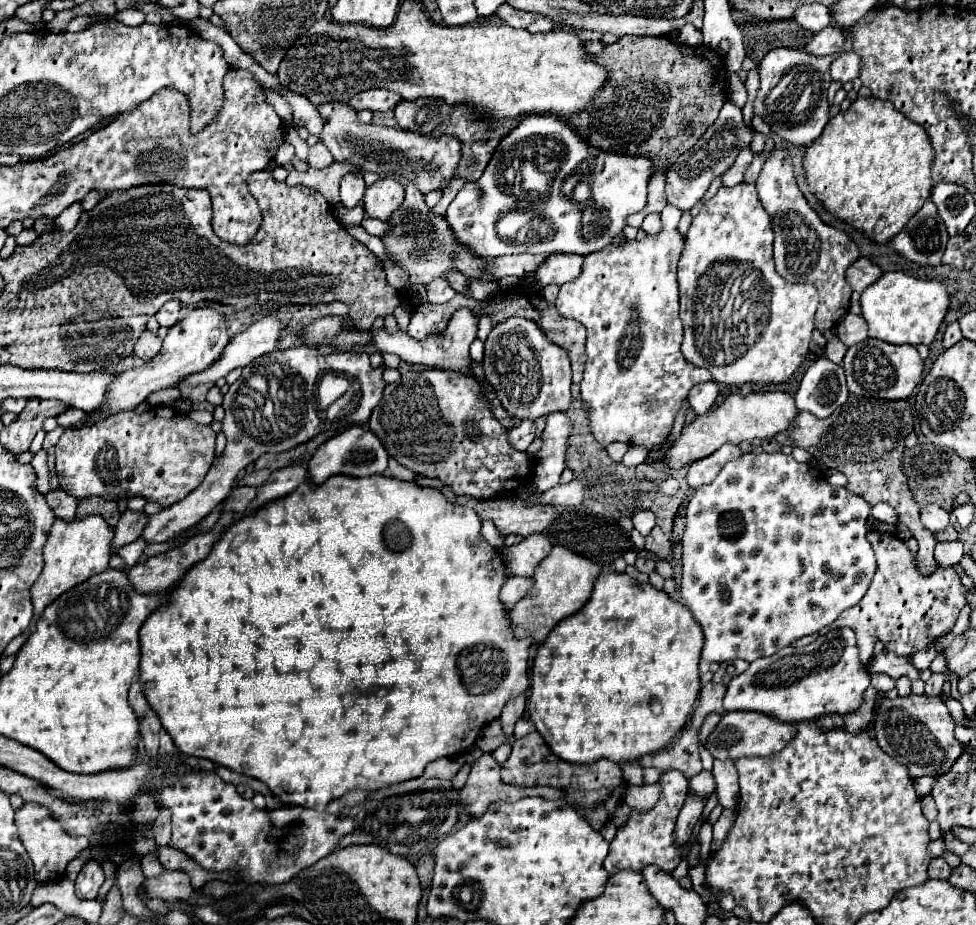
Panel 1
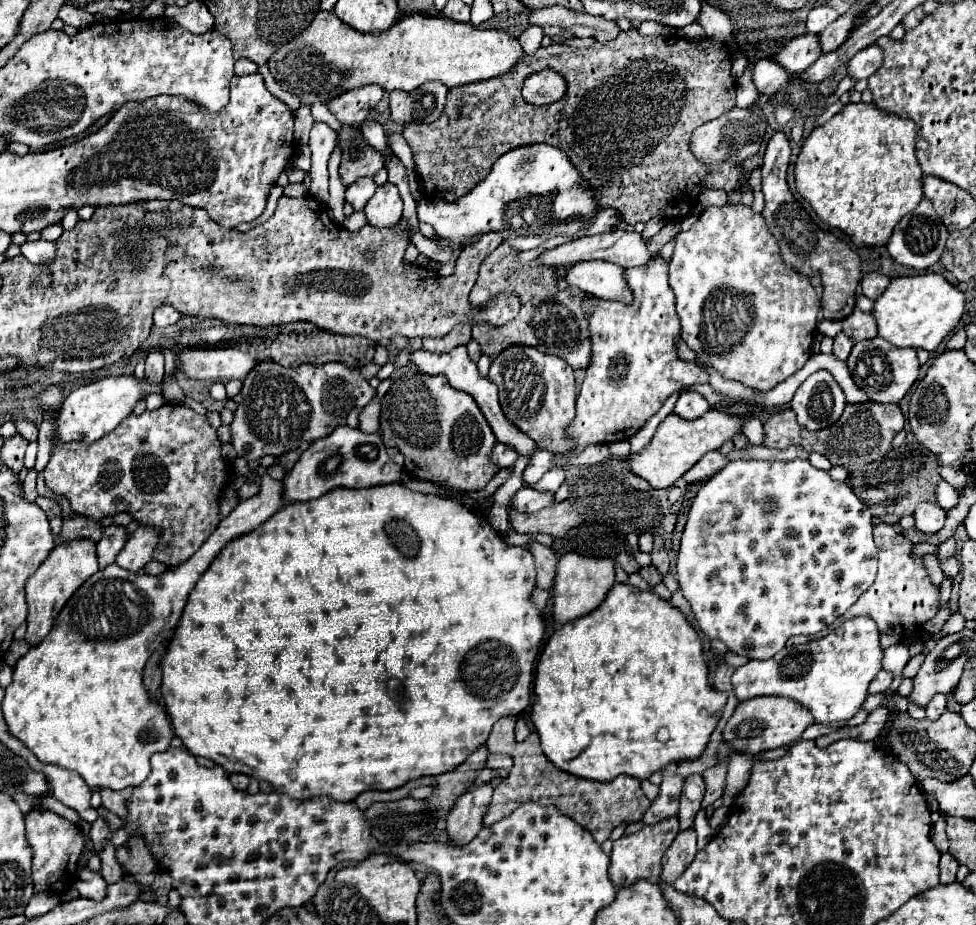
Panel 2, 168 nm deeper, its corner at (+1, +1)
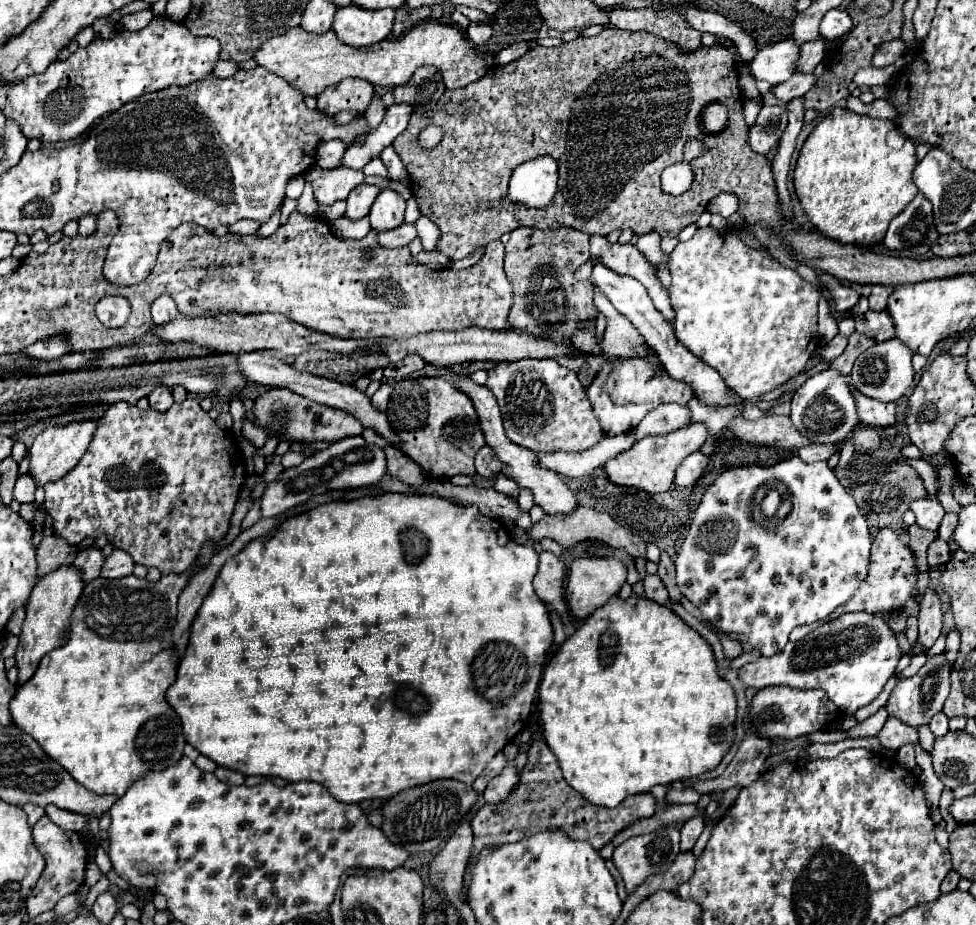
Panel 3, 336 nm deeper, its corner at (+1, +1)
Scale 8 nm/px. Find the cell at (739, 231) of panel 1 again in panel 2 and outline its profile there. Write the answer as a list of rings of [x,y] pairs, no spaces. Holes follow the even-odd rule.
[[[741,202],[705,208],[687,232],[677,234],[669,276],[681,320],[681,338],[705,366],[715,368],[723,378],[767,390],[787,380],[807,362],[817,326],[819,298],[807,276],[783,264],[777,240],[767,230],[761,212],[753,212],[751,206]]]

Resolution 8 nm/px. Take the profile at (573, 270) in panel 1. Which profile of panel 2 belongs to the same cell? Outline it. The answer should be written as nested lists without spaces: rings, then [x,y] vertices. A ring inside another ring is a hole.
[[[579,262],[565,272],[569,286],[577,286],[587,294],[601,296],[607,300],[631,302],[631,292],[623,284],[623,268],[611,262]]]

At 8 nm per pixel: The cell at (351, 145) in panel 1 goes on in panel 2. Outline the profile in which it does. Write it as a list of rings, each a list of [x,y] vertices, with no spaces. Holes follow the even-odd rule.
[[[343,126],[337,132],[337,146],[343,152],[339,174],[345,186],[353,184],[361,176],[375,176],[385,166],[383,154],[369,146],[355,126]]]

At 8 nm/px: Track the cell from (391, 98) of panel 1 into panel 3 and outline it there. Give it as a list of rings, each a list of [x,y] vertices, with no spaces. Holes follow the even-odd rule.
[[[341,80],[317,96],[317,110],[327,116],[335,116],[341,110],[359,110],[363,114],[373,94],[375,90],[367,80]]]

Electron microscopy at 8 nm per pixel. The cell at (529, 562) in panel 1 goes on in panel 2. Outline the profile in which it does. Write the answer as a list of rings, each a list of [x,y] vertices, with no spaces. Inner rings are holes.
[[[535,540],[529,542],[529,552],[535,558],[535,570],[537,570],[537,586],[539,588],[551,588],[553,576],[555,576],[555,564],[557,556],[549,546],[543,546]]]

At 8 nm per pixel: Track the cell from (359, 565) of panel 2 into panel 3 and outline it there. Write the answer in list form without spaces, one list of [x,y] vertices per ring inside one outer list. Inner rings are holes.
[[[387,494],[387,496],[377,496],[377,498],[337,500],[337,502],[321,504],[317,508],[311,508],[305,514],[287,518],[271,538],[255,540],[253,544],[243,548],[243,552],[239,552],[239,556],[233,556],[231,560],[227,560],[219,578],[215,580],[217,582],[215,588],[209,592],[207,600],[203,602],[203,608],[199,610],[199,616],[195,618],[195,624],[191,628],[189,646],[185,650],[185,656],[179,662],[179,668],[177,668],[177,678],[171,684],[171,688],[167,690],[167,702],[179,714],[181,724],[183,724],[183,734],[185,734],[187,742],[193,744],[203,756],[211,758],[217,766],[237,770],[245,776],[279,776],[287,782],[301,782],[301,780],[319,782],[339,802],[361,802],[361,800],[377,800],[377,798],[387,800],[401,790],[409,790],[409,788],[423,786],[427,782],[443,780],[443,778],[453,778],[453,780],[459,780],[459,782],[465,782],[465,784],[473,784],[475,778],[487,766],[487,762],[495,754],[499,754],[505,748],[505,744],[509,744],[523,730],[523,726],[525,726],[525,722],[531,714],[531,706],[533,706],[533,700],[535,700],[535,694],[537,694],[537,688],[539,688],[539,682],[541,682],[541,674],[543,674],[543,668],[545,668],[545,662],[547,662],[547,654],[549,654],[551,644],[553,644],[553,626],[551,626],[551,618],[549,618],[549,608],[547,608],[547,604],[543,604],[543,600],[539,600],[539,596],[533,590],[533,578],[537,574],[537,564],[539,564],[537,558],[539,558],[537,552],[529,544],[513,542],[499,520],[491,520],[491,518],[483,516],[479,512],[479,508],[475,508],[475,506],[459,508],[459,504],[451,504],[449,500],[443,500],[443,498],[437,498],[437,496]]]

